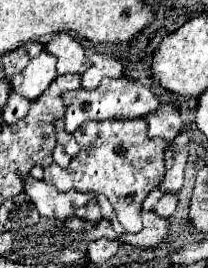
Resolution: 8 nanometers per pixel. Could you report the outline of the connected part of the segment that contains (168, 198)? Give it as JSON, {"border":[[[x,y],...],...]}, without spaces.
{"border":[[[164,194],[164,196],[158,200],[154,212],[156,212],[158,216],[162,216],[162,218],[170,218],[172,212],[176,210],[176,206],[178,206],[178,198],[176,198],[174,194]]]}

